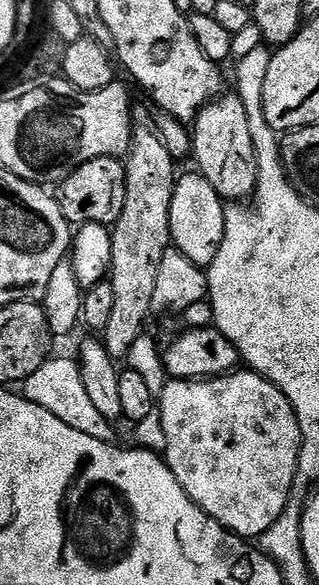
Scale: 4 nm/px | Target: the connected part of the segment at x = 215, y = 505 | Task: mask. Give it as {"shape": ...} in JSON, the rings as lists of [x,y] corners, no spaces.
{"shape":[[[251,371],[240,372],[195,381],[169,380],[168,386],[158,394],[158,412],[166,435],[162,456],[170,471],[174,471],[174,479],[182,483],[182,491],[186,491],[210,519],[222,523],[222,527],[234,535],[259,539],[278,515],[286,511],[286,503],[292,497],[302,431],[294,407],[290,407],[290,399],[282,395],[275,383]]]}

